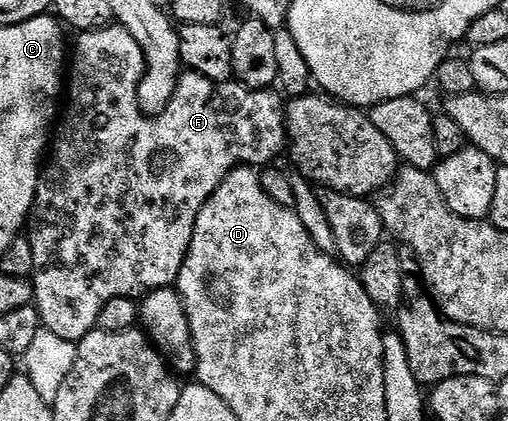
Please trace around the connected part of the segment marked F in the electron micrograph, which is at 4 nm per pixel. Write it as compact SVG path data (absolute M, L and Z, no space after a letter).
M119 25L99 27L93 31L81 31L75 36L76 48L70 51L70 66L66 71L66 106L54 127L54 138L50 143L50 158L40 172L40 180L36 186L36 196L32 202L32 213L26 224L26 237L30 241L30 249L34 249L34 269L30 276L32 288L36 294L34 306L40 315L43 330L58 333L66 341L79 344L91 331L97 330L98 313L102 313L102 305L106 301L114 301L118 297L136 299L143 297L150 291L157 291L163 287L172 287L180 275L182 265L186 261L186 253L190 249L190 241L194 237L194 225L206 201L226 181L226 177L237 167L253 169L272 165L276 159L286 151L288 142L288 127L286 124L286 103L275 90L265 89L251 91L249 87L235 81L215 83L198 73L185 70L176 82L174 97L166 105L161 115L145 115L138 105L138 85L144 76L144 54L130 37L130 33Z

